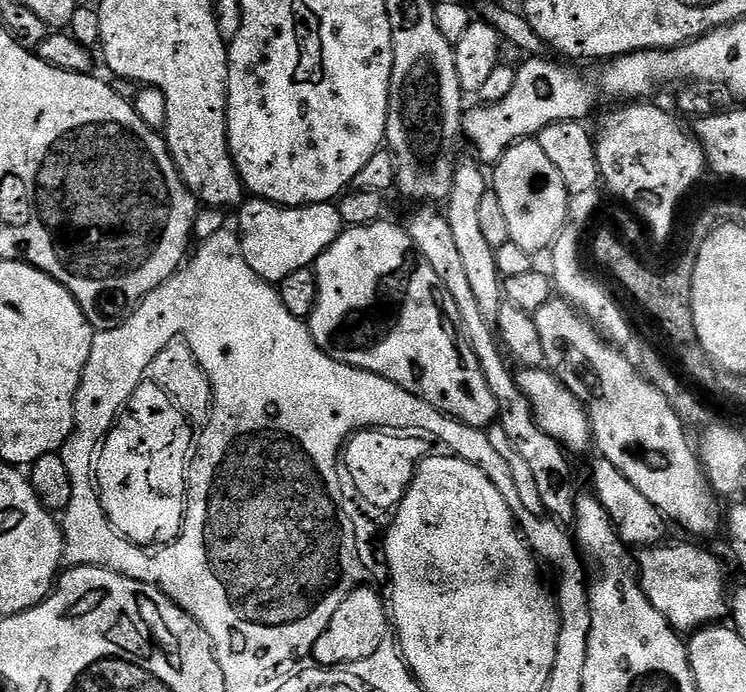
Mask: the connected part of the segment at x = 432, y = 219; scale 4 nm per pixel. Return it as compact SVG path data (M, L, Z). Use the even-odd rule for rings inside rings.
M420 206L406 223L408 237L430 266L434 266L434 274L442 278L442 286L454 298L454 306L458 306L458 324L464 333L470 350L474 350L474 358L478 358L478 366L482 366L482 374L486 378L486 386L490 386L490 394L494 394L494 402L498 402L498 422L502 430L514 442L514 450L522 454L522 458L530 465L534 483L538 486L538 495L542 498L544 512L557 521L571 521L576 508L577 493L572 490L572 468L568 465L569 453L561 448L560 443L550 434L546 434L538 426L532 416L532 407L524 391L518 386L513 365L506 359L502 345L494 331L493 325L482 318L482 309L470 287L462 257L458 254L458 246L454 243L454 234L450 231L450 222L443 211L435 212L435 207Z

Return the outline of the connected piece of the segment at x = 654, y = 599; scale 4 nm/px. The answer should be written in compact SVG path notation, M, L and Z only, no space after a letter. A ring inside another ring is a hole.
M668 543L644 546L637 551L640 553L634 572L650 606L684 634L719 621L716 619L726 612L723 566L710 553L699 552L692 544Z

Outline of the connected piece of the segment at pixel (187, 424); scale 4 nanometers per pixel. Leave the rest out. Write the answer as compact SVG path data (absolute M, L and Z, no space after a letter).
M145 380L135 388L134 394L120 413L118 426L110 434L107 449L102 450L102 458L94 474L102 510L108 515L114 530L130 542L141 546L163 546L172 543L184 529L180 524L180 468L184 468L184 448L188 448L188 439L193 434L191 421L170 402L169 396L161 387Z

